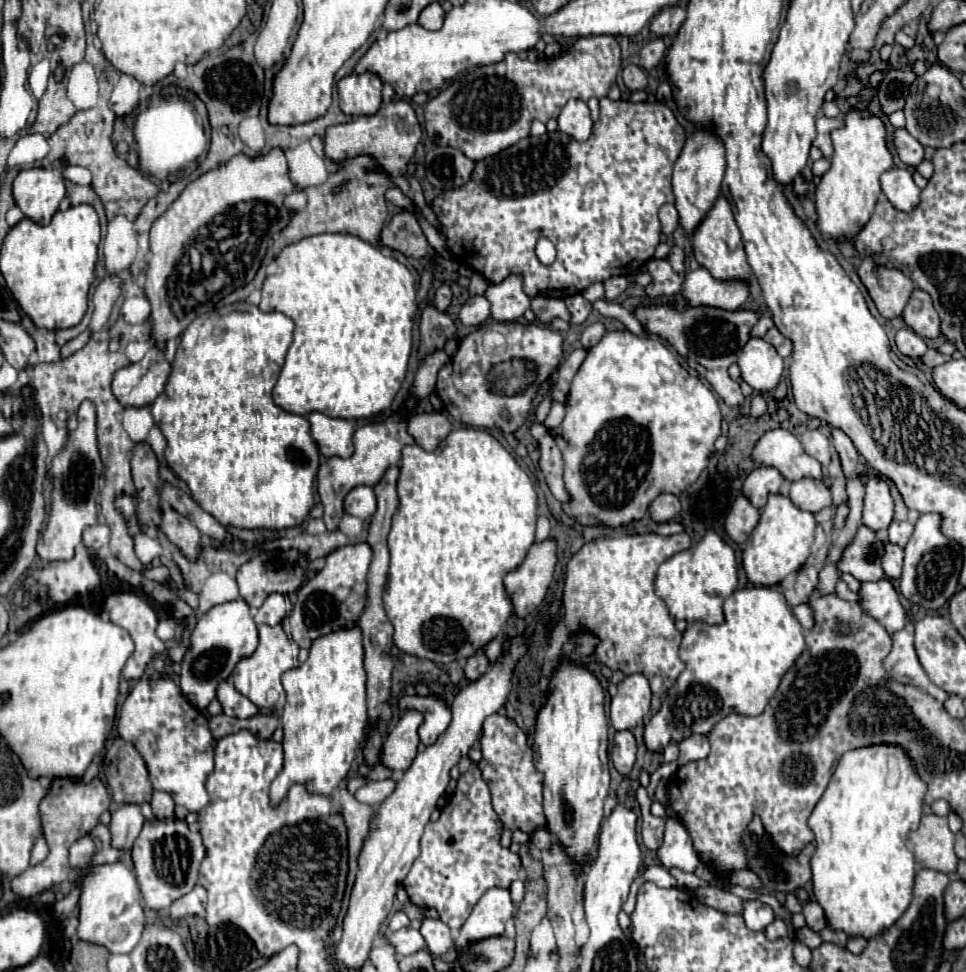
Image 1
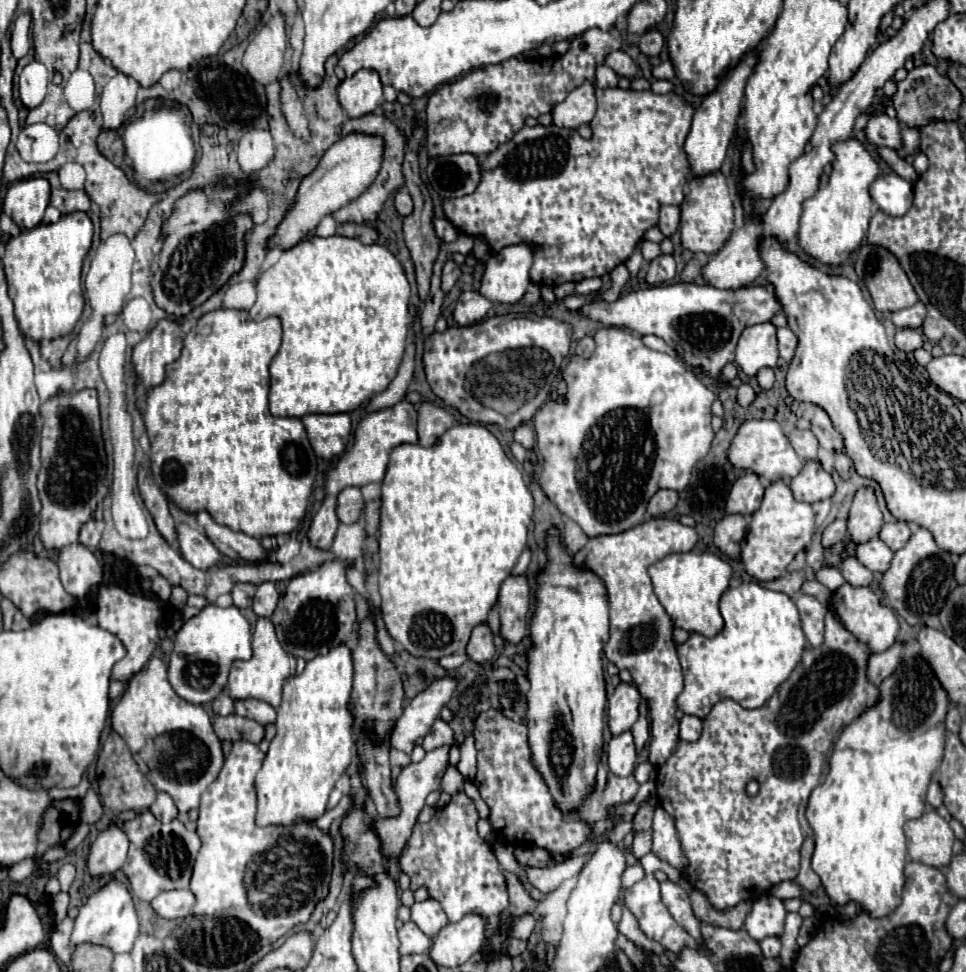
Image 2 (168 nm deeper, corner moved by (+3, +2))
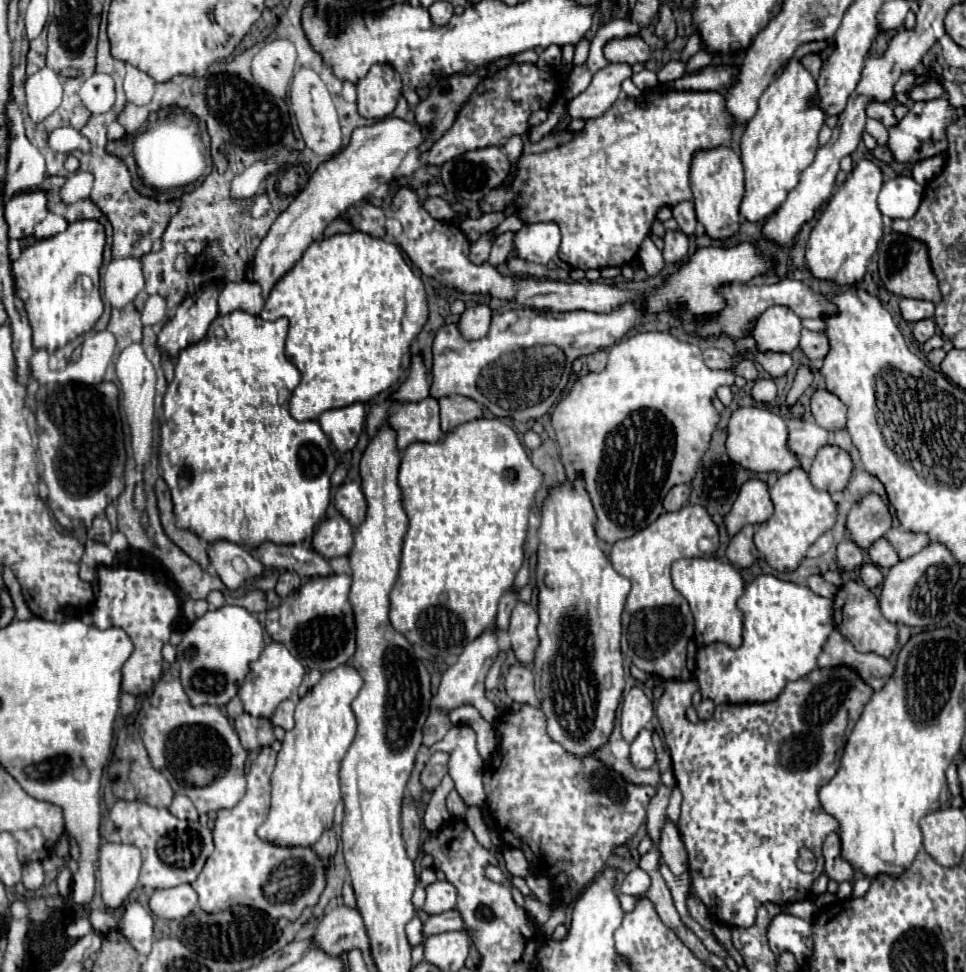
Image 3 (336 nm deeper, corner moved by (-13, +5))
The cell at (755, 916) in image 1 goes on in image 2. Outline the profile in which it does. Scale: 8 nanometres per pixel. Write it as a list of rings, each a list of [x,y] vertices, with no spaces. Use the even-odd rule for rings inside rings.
[[[760,896],[752,902],[752,910],[746,916],[744,928],[756,940],[762,940],[764,936],[780,936],[784,930],[784,916],[786,908],[782,900],[774,896]]]

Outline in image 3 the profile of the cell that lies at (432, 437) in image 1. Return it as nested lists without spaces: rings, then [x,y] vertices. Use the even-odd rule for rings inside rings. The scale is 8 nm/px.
[[[442,397],[440,399],[440,419],[442,419],[442,431],[452,431],[456,425],[462,425],[466,421],[474,421],[482,417],[482,405],[468,397]]]

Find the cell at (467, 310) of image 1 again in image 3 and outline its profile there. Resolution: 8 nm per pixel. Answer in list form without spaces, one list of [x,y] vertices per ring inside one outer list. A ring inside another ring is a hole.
[[[476,305],[468,307],[458,321],[458,331],[466,341],[482,339],[488,333],[490,327],[490,307],[488,305]]]

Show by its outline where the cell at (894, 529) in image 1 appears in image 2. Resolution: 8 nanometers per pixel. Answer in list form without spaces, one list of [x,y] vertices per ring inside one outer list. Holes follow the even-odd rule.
[[[896,520],[896,522],[890,522],[890,524],[884,524],[882,526],[880,540],[886,542],[896,552],[896,550],[900,550],[908,542],[910,534],[912,534],[912,528],[906,522]]]

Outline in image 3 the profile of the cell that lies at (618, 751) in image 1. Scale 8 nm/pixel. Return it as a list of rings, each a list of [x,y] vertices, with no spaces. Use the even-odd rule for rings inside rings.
[[[642,729],[638,733],[638,737],[634,739],[630,759],[632,759],[634,767],[638,767],[638,769],[650,769],[654,765],[656,753],[654,753],[654,745],[652,745],[652,733],[648,729]]]

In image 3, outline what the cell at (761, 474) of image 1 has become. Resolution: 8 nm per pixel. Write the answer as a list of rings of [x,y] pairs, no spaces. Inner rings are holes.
[[[750,479],[742,485],[730,513],[722,517],[726,531],[734,537],[744,525],[758,525],[764,523],[772,515],[774,507],[770,501],[768,485],[760,479]]]

